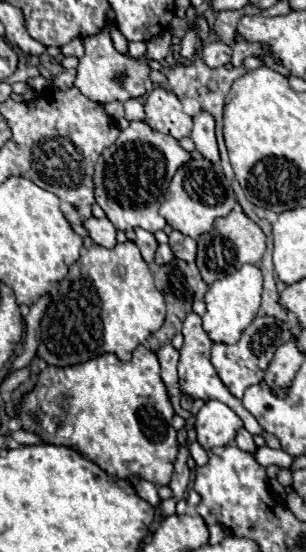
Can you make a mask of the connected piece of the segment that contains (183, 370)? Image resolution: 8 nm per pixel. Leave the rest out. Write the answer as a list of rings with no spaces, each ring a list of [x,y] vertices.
[[[190,312],[184,320],[184,328],[182,328],[182,334],[184,334],[184,346],[180,350],[180,364],[178,364],[178,374],[180,374],[180,390],[184,394],[188,394],[190,398],[200,398],[200,400],[220,400],[224,402],[226,406],[230,406],[244,422],[244,428],[254,434],[254,436],[260,436],[264,432],[264,428],[258,424],[258,420],[242,406],[242,400],[238,400],[224,384],[222,380],[218,378],[216,370],[210,361],[210,351],[212,348],[212,340],[210,336],[204,332],[202,328],[202,318],[196,314],[196,312]]]

